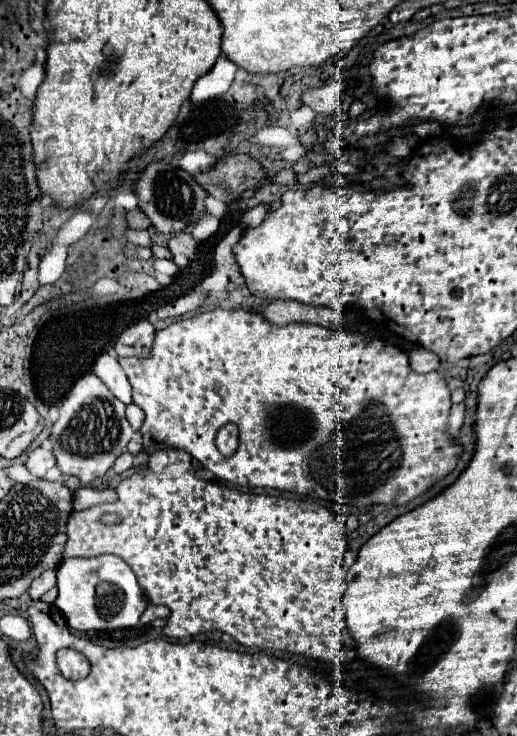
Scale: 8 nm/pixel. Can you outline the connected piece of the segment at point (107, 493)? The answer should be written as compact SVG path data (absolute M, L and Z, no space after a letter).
M82 486L74 492L74 510L86 510L90 506L96 506L100 502L106 502L106 498L114 500L114 490L96 490L92 486Z

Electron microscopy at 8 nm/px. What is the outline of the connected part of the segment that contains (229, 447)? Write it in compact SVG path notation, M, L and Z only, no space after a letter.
M232 424L232 426L222 426L222 430L218 432L216 436L216 446L222 450L222 452L234 452L236 446L238 446L238 428Z

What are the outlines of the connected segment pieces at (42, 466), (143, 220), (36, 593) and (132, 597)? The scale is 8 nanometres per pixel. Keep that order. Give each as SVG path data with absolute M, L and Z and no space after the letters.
M34 448L30 454L28 454L28 460L26 460L26 468L30 470L32 476L36 478L44 478L46 472L50 468L56 466L56 458L52 454L52 450L48 448Z
M140 210L126 212L126 222L130 228L138 228L138 230L146 230L150 226L150 220Z
M56 568L46 570L38 580L34 580L34 584L30 586L30 596L32 600L38 600L44 592L48 592L50 588L56 586Z
M112 554L94 556L94 558L70 558L62 560L60 568L60 590L56 598L56 606L66 618L66 624L74 630L116 630L116 628L132 628L138 624L140 614L146 610L148 600L144 598L142 588L132 572L132 568L120 558Z

